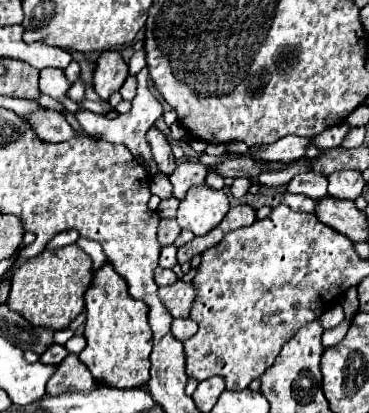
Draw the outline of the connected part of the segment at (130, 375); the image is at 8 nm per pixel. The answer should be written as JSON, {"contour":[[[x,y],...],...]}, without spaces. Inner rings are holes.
{"contour":[[[105,265],[93,275],[93,285],[85,293],[85,339],[87,347],[79,353],[79,359],[93,373],[97,383],[109,387],[143,387],[149,381],[153,333],[147,323],[149,307],[143,301],[129,297],[125,279]]]}

